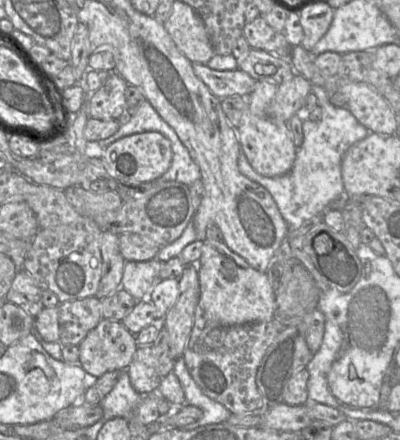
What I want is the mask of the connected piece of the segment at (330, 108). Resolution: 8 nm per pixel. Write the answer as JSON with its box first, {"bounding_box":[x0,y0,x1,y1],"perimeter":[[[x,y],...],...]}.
{"bounding_box":[238,85,371,229],"perimeter":[[[312,85],[311,92],[317,98],[322,117],[319,121],[303,121],[303,143],[297,149],[294,165],[288,173],[265,177],[252,168],[242,149],[238,157],[239,171],[269,191],[289,229],[298,229],[304,221],[324,214],[334,199],[346,193],[341,174],[342,158],[353,144],[371,133],[346,107],[333,105],[324,87]]]}

